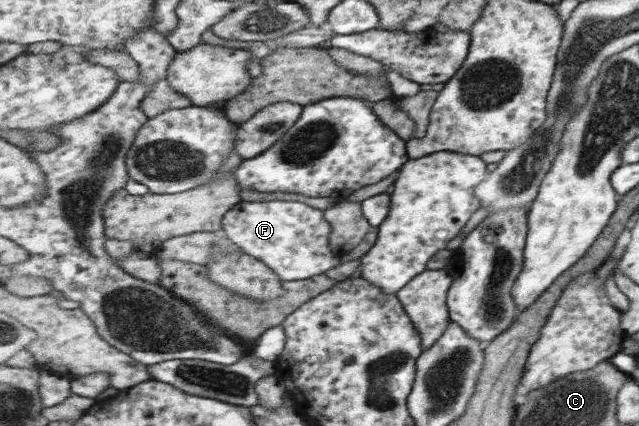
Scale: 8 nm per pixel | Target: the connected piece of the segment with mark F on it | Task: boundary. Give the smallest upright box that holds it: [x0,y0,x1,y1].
[223,198,341,282]

